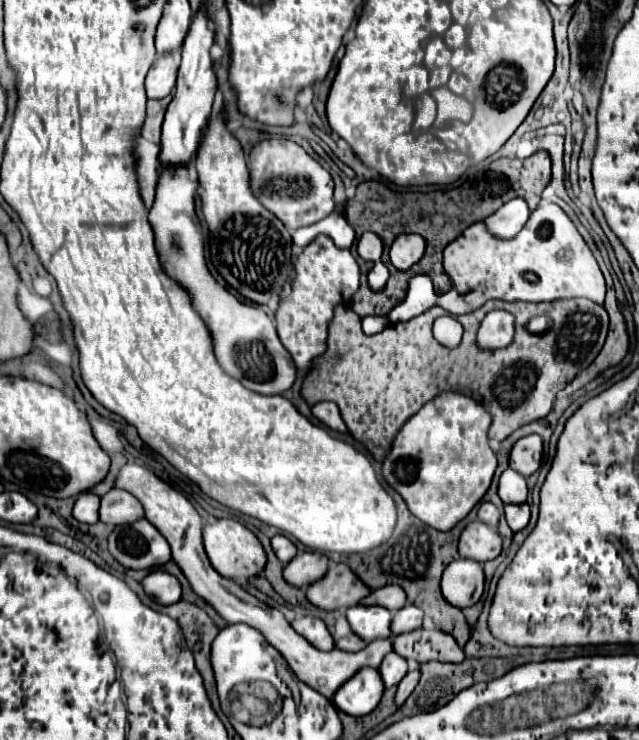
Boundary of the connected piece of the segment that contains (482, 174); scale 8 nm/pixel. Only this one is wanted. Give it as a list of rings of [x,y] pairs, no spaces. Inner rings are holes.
[[[540,150],[536,154],[532,154],[530,158],[500,158],[490,162],[488,166],[476,166],[468,172],[464,184],[460,184],[458,188],[452,190],[434,190],[434,192],[394,192],[390,190],[386,184],[382,182],[362,182],[356,188],[356,194],[352,198],[348,198],[346,208],[344,208],[344,216],[350,222],[350,226],[356,230],[356,234],[362,234],[366,230],[376,232],[382,242],[384,242],[384,254],[382,254],[382,262],[388,266],[390,270],[390,278],[384,286],[384,290],[380,292],[380,300],[358,300],[352,302],[352,310],[356,314],[370,316],[370,314],[382,314],[386,316],[396,304],[402,302],[402,298],[406,296],[408,290],[408,278],[412,274],[428,274],[434,282],[434,290],[436,294],[446,294],[452,286],[452,280],[448,278],[448,274],[442,268],[442,250],[444,246],[448,246],[466,226],[480,222],[484,218],[488,218],[490,214],[494,214],[502,204],[506,204],[512,198],[524,198],[530,206],[530,210],[534,210],[540,202],[540,196],[544,192],[544,188],[550,182],[550,154],[546,150]],[[404,232],[416,232],[420,236],[426,238],[426,254],[422,256],[422,260],[416,264],[416,270],[408,270],[408,272],[400,272],[390,264],[388,258],[388,250],[390,244],[394,242],[394,238],[398,234]]]

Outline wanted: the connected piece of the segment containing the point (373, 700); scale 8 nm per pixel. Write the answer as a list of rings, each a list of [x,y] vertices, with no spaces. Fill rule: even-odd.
[[[360,670],[356,678],[350,678],[340,690],[334,694],[334,704],[338,710],[350,716],[370,714],[376,708],[384,692],[382,678],[378,670]]]

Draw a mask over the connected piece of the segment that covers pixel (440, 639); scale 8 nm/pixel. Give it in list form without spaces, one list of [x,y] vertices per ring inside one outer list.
[[[414,630],[408,634],[400,634],[394,638],[396,654],[404,656],[406,660],[416,662],[464,662],[466,654],[456,644],[456,640],[450,634],[444,634],[440,630]]]

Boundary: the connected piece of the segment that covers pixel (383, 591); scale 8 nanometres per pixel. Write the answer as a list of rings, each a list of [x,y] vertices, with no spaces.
[[[390,584],[390,586],[384,586],[384,588],[372,590],[366,598],[360,600],[360,604],[364,604],[364,606],[376,604],[376,606],[388,608],[390,612],[400,610],[400,608],[404,606],[404,602],[406,602],[406,594],[404,594],[404,590],[400,590],[400,586],[396,586],[396,584]]]

